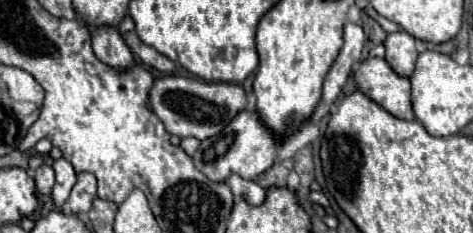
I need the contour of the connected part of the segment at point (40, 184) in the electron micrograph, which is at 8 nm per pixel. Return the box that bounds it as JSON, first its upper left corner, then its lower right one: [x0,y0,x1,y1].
[33,165,55,195]

